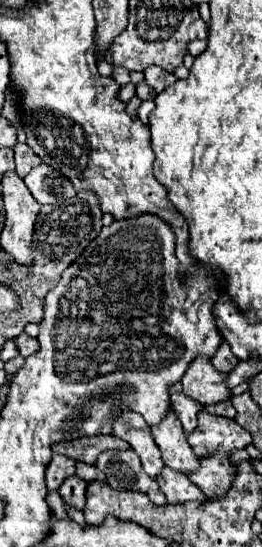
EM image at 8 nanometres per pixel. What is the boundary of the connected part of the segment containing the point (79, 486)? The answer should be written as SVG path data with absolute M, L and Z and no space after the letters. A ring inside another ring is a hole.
M67 477L67 481L63 481L63 485L59 487L61 497L71 503L77 509L83 509L85 505L85 489L87 489L87 481L83 481L81 477Z

